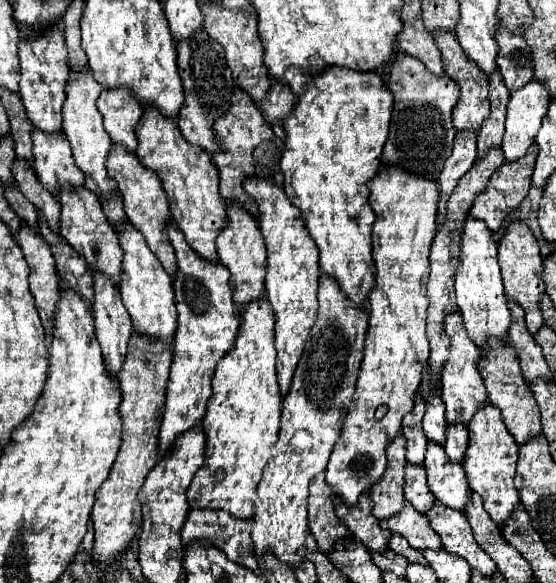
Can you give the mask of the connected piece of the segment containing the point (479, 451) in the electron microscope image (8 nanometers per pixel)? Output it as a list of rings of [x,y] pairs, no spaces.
[[[486,404],[468,424],[470,432],[470,444],[464,458],[464,472],[470,488],[482,498],[484,510],[492,516],[492,520],[498,526],[506,526],[510,516],[514,514],[516,506],[520,504],[520,494],[514,486],[514,474],[516,474],[516,462],[518,462],[518,444],[514,436],[506,430],[502,416],[498,408],[492,404]]]

